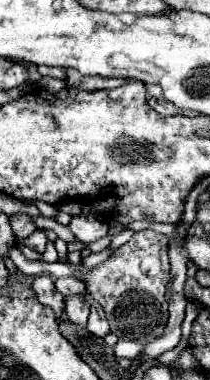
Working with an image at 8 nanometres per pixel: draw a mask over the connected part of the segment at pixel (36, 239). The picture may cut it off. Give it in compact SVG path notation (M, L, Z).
M35 230L29 238L25 238L25 240L21 240L21 244L25 244L25 246L29 246L31 250L35 250L35 252L43 252L45 250L45 244L47 244L47 238L45 238L45 232L43 230Z

